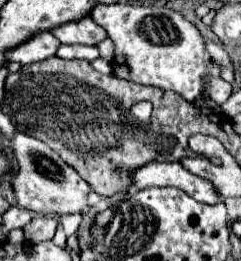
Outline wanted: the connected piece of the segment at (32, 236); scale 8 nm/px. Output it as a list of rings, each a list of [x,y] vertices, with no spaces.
[[[36,217],[24,227],[24,235],[28,243],[40,243],[46,239],[52,239],[56,233],[56,221],[54,219],[42,219]]]

